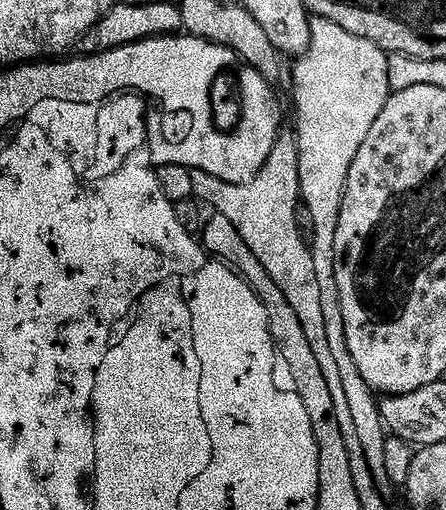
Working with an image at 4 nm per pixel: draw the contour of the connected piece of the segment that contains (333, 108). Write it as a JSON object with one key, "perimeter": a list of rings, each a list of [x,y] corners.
{"perimeter":[[[312,16],[311,42],[309,47],[298,54],[295,65],[295,122],[293,128],[299,138],[299,196],[302,208],[307,209],[311,216],[311,233],[309,229],[309,244],[313,255],[313,267],[317,270],[317,284],[321,290],[321,308],[325,318],[325,331],[329,338],[329,348],[335,356],[335,366],[345,390],[349,403],[357,440],[365,451],[365,463],[369,463],[369,471],[373,471],[373,483],[377,483],[377,491],[386,494],[392,488],[389,475],[385,471],[385,443],[389,430],[383,423],[383,416],[379,413],[379,401],[374,389],[365,383],[357,362],[349,352],[349,343],[345,339],[345,315],[341,315],[341,299],[337,291],[335,278],[335,240],[337,239],[337,223],[343,206],[343,192],[349,179],[349,167],[353,167],[353,159],[357,159],[357,151],[361,151],[361,143],[377,123],[377,115],[385,111],[385,103],[392,95],[389,87],[388,54],[381,47],[369,43],[369,39],[361,39],[357,35],[349,35],[345,27],[337,27],[324,17]]]}

